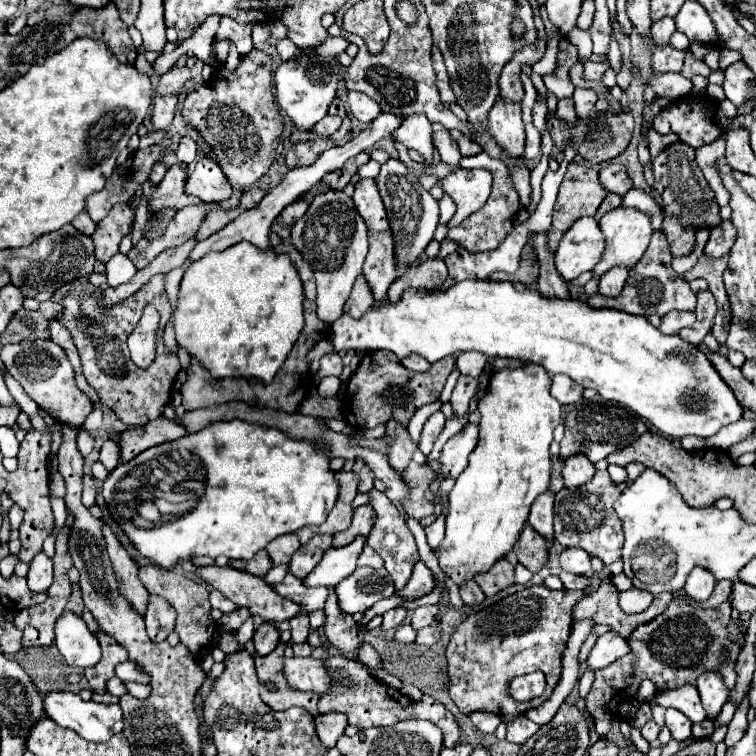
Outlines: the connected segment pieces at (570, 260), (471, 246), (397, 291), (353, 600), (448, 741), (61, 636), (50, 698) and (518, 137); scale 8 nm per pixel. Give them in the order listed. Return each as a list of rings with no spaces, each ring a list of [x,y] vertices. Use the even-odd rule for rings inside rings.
[[[594,218],[576,220],[562,236],[554,262],[558,274],[570,282],[582,272],[592,270],[604,252],[604,236]]]
[[[480,152],[470,158],[462,158],[460,168],[486,168],[492,174],[492,194],[490,194],[488,202],[478,212],[468,216],[458,228],[450,228],[448,238],[454,240],[458,246],[466,248],[468,252],[494,250],[504,240],[504,236],[512,230],[514,216],[520,210],[520,200],[518,200],[518,192],[512,184],[510,168],[506,168],[506,164],[502,164],[502,160],[494,160],[494,158],[486,156],[486,152]]]
[[[426,260],[418,266],[410,266],[406,274],[396,278],[388,290],[388,302],[396,304],[406,290],[438,290],[446,280],[446,264],[442,260]]]
[[[356,568],[346,580],[336,586],[336,594],[340,600],[340,608],[346,614],[366,612],[378,600],[394,594],[394,582],[386,568]]]
[[[330,656],[328,660],[324,660],[324,664],[326,664],[326,670],[330,672],[332,686],[326,694],[320,696],[320,702],[318,702],[320,714],[342,712],[346,716],[348,724],[356,726],[358,730],[390,726],[390,724],[396,724],[400,720],[410,720],[410,718],[422,718],[422,720],[428,720],[428,722],[436,724],[442,730],[446,748],[456,746],[456,742],[460,738],[460,728],[458,728],[454,716],[444,708],[444,704],[440,704],[432,696],[422,696],[420,702],[414,702],[414,700],[402,696],[396,688],[376,680],[356,660],[350,660],[350,658],[344,658],[344,656]]]
[[[64,612],[56,622],[56,646],[66,664],[76,668],[90,668],[100,660],[100,644],[88,630],[82,616]]]
[[[48,692],[44,694],[44,714],[52,718],[58,726],[70,728],[78,732],[82,738],[90,742],[106,742],[114,734],[122,732],[124,722],[122,722],[122,708],[118,704],[98,704],[98,702],[84,702],[78,694],[74,692]]]
[[[496,102],[488,114],[486,130],[506,156],[520,158],[524,152],[524,122],[520,118],[520,104]]]

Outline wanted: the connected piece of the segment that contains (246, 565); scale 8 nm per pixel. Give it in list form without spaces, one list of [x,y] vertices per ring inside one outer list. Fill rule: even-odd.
[[[262,550],[262,552],[256,552],[254,560],[248,560],[248,562],[244,562],[244,560],[230,560],[230,566],[236,568],[236,570],[246,570],[246,572],[250,572],[254,576],[264,578],[266,572],[272,568],[272,560],[270,560],[268,552]]]

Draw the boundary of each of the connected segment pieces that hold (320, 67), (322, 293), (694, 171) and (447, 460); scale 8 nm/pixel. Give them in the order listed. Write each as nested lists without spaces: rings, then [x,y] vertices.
[[[328,36],[322,46],[302,50],[300,58],[282,62],[274,72],[276,100],[300,130],[310,130],[318,120],[322,120],[328,114],[328,106],[338,96],[338,82],[340,82],[338,54],[346,52],[348,46],[350,42],[346,38]]]
[[[338,190],[316,194],[310,202],[308,212],[294,224],[290,242],[314,270],[314,280],[318,286],[318,318],[332,324],[342,316],[342,306],[350,296],[354,280],[362,274],[364,258],[368,254],[366,224],[356,212],[352,198]]]
[[[674,142],[674,144],[666,146],[652,160],[652,170],[654,170],[654,190],[662,196],[662,212],[666,216],[674,216],[684,226],[692,226],[694,230],[698,230],[700,226],[714,230],[714,228],[718,228],[718,224],[722,224],[720,206],[716,202],[716,196],[710,190],[702,170],[698,168],[698,164],[694,160],[694,150],[688,144]]]
[[[468,424],[458,434],[454,434],[446,442],[446,446],[438,458],[442,468],[440,468],[440,472],[436,472],[434,480],[436,482],[442,482],[446,478],[456,480],[462,474],[462,470],[466,468],[468,456],[476,448],[476,444],[478,444],[478,426],[474,426],[474,424]]]

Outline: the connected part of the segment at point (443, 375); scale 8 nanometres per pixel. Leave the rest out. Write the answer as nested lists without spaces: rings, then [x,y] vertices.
[[[368,352],[360,360],[358,370],[348,380],[344,408],[346,408],[346,422],[350,422],[352,428],[376,428],[378,424],[386,424],[390,418],[396,418],[400,424],[408,424],[410,418],[418,408],[424,404],[440,400],[442,388],[446,384],[448,374],[454,368],[454,358],[442,358],[432,364],[428,372],[412,372],[400,364],[398,358],[394,358],[392,352]]]

